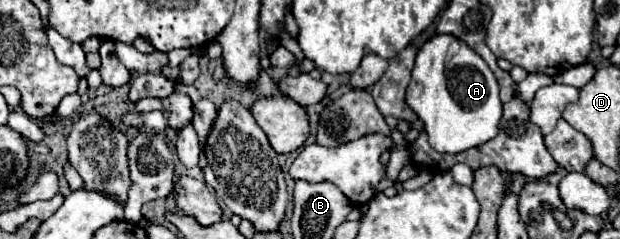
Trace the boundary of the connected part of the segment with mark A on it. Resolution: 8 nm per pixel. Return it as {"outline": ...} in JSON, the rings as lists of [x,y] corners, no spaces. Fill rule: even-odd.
{"outline":[[[447,33],[429,37],[417,51],[409,91],[415,85],[421,85],[423,93],[417,99],[411,99],[411,93],[407,93],[407,105],[425,123],[429,143],[435,151],[461,153],[487,143],[497,135],[503,111],[497,79],[487,63],[473,49],[469,49],[463,39]]]}

